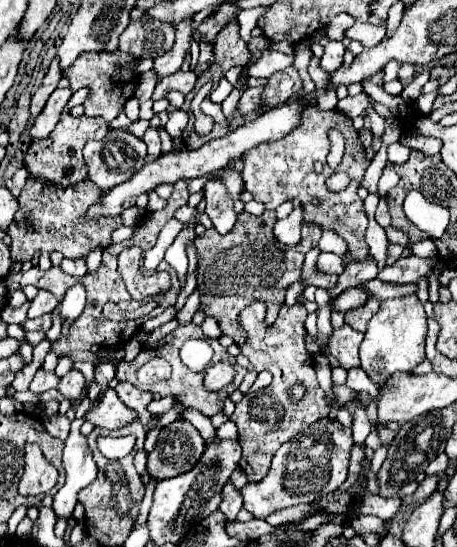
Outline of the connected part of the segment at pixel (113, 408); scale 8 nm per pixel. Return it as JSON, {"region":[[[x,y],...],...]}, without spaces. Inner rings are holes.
{"region":[[[106,389],[100,405],[96,409],[88,411],[86,419],[92,421],[96,427],[102,427],[102,429],[108,429],[108,431],[116,431],[116,429],[122,429],[122,427],[134,423],[138,419],[138,415],[136,415],[136,411],[128,409],[118,399],[114,389]]]}

